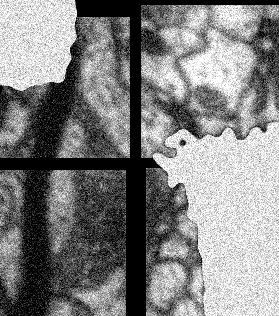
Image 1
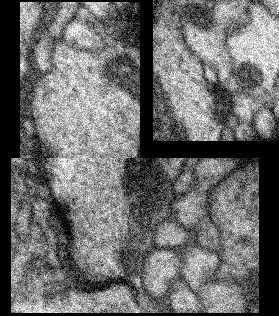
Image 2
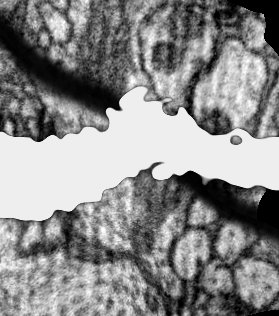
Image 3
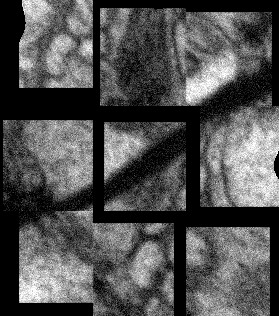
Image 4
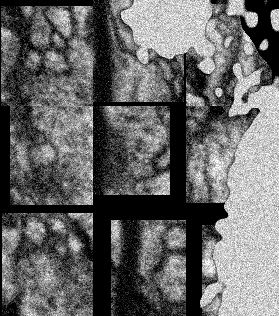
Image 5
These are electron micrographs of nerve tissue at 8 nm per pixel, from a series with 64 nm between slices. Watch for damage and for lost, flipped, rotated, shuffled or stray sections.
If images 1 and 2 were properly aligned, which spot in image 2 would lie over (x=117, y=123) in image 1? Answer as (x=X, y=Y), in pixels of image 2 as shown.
(x=177, y=89)

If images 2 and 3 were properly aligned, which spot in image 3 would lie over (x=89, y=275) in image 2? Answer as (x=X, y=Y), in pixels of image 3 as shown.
(x=97, y=249)

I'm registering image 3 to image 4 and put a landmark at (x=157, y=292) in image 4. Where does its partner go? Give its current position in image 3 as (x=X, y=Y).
(x=196, y=283)

